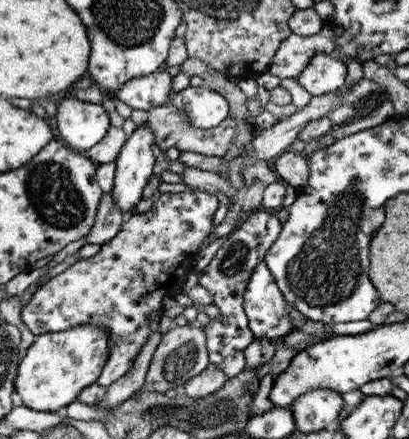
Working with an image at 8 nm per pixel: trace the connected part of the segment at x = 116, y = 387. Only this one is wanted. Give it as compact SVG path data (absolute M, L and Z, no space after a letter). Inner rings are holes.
M160 328L150 332L148 340L140 347L135 358L132 368L123 378L118 379L107 388L106 396L98 402L100 407L116 407L123 401L130 399L136 392L140 392L140 388L145 381L148 367L156 347L162 341L162 331Z

